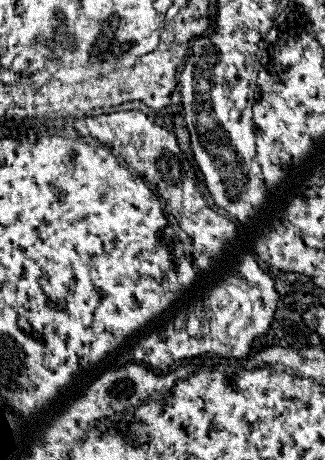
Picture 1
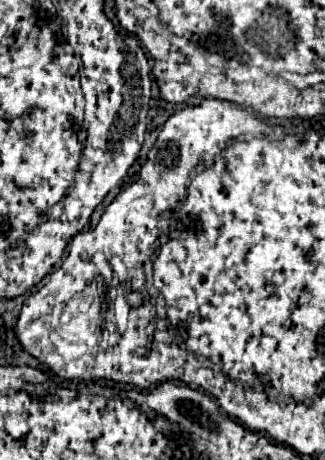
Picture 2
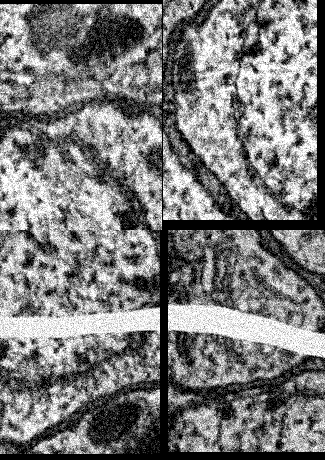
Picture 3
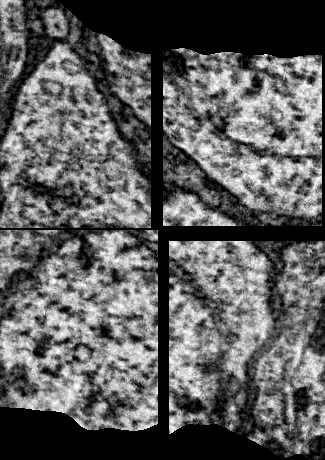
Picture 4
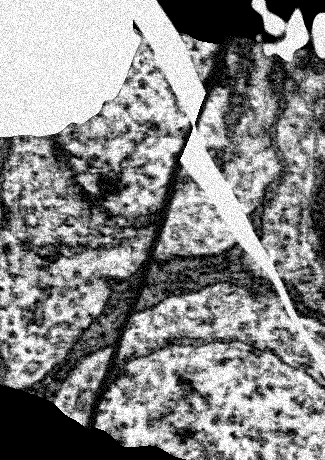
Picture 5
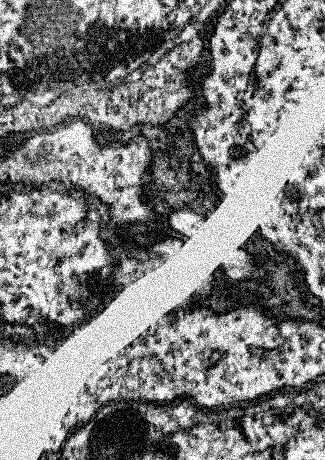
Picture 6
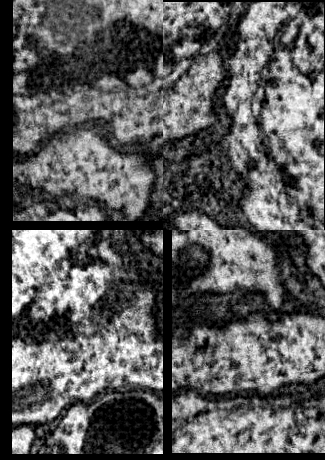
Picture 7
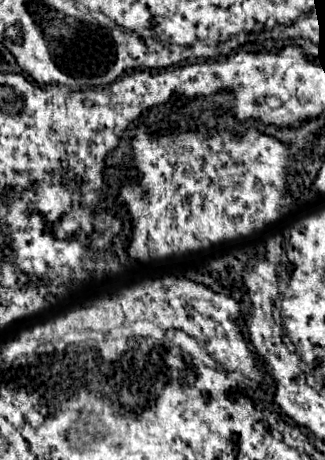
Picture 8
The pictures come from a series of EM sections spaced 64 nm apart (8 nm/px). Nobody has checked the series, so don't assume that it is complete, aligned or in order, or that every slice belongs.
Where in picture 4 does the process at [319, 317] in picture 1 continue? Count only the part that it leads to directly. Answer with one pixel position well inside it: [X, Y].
[55, 26]

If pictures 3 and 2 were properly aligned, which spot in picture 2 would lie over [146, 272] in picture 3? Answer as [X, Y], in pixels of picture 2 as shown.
[176, 287]

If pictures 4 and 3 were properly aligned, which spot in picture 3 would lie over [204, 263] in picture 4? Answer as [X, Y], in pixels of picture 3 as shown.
[143, 193]

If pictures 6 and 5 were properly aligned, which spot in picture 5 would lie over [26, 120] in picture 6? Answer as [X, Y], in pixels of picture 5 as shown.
[287, 119]

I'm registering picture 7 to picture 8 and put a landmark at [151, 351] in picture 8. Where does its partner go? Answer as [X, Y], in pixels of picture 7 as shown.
[149, 73]

